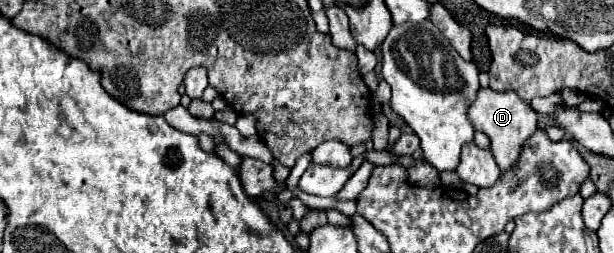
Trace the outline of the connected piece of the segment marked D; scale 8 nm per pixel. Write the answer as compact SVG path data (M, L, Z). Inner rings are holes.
M479 88L475 100L467 110L467 118L471 120L475 130L485 132L491 138L491 152L501 170L509 170L517 160L521 144L537 130L537 112L523 102L515 92L495 92L491 88Z

